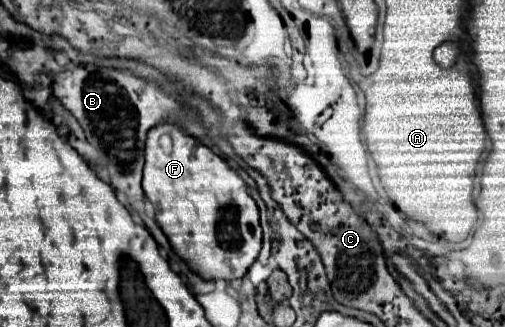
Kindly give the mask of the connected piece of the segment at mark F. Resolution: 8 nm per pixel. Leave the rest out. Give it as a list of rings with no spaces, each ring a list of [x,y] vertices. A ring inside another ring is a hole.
[[[171,119],[161,121],[161,125],[155,125],[155,129],[149,129],[149,133],[147,133],[147,141],[145,141],[145,169],[143,169],[143,191],[145,191],[147,199],[153,203],[153,207],[155,207],[155,219],[157,219],[159,227],[163,229],[163,233],[169,237],[171,247],[175,249],[175,253],[177,253],[179,257],[183,257],[183,259],[191,265],[191,269],[193,269],[195,273],[199,273],[203,279],[225,279],[225,281],[241,279],[241,277],[247,273],[247,269],[251,267],[251,263],[255,261],[255,257],[259,255],[261,235],[263,235],[263,233],[261,233],[261,225],[259,225],[259,207],[257,207],[257,203],[253,201],[253,197],[249,195],[245,181],[239,177],[237,171],[233,171],[233,169],[229,167],[229,163],[227,163],[225,159],[221,159],[219,155],[215,155],[207,145],[203,145],[197,137],[189,135],[179,123],[175,123],[175,121],[171,121]],[[161,137],[169,137],[169,139],[171,139],[171,149],[163,149],[163,145],[159,143]]]

